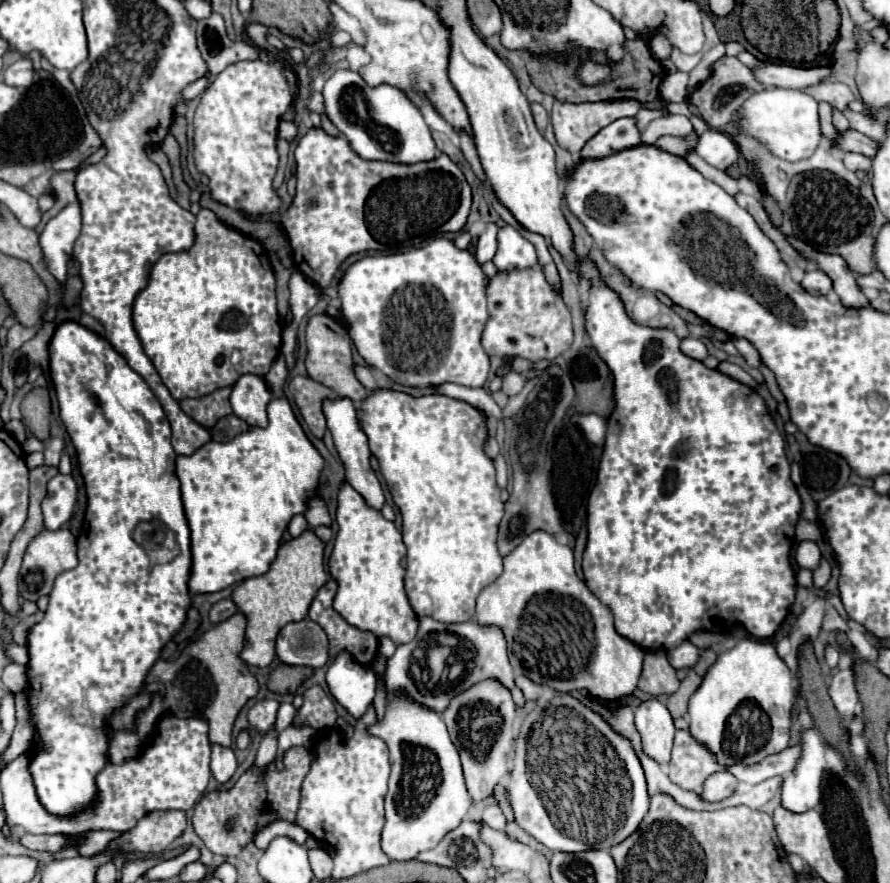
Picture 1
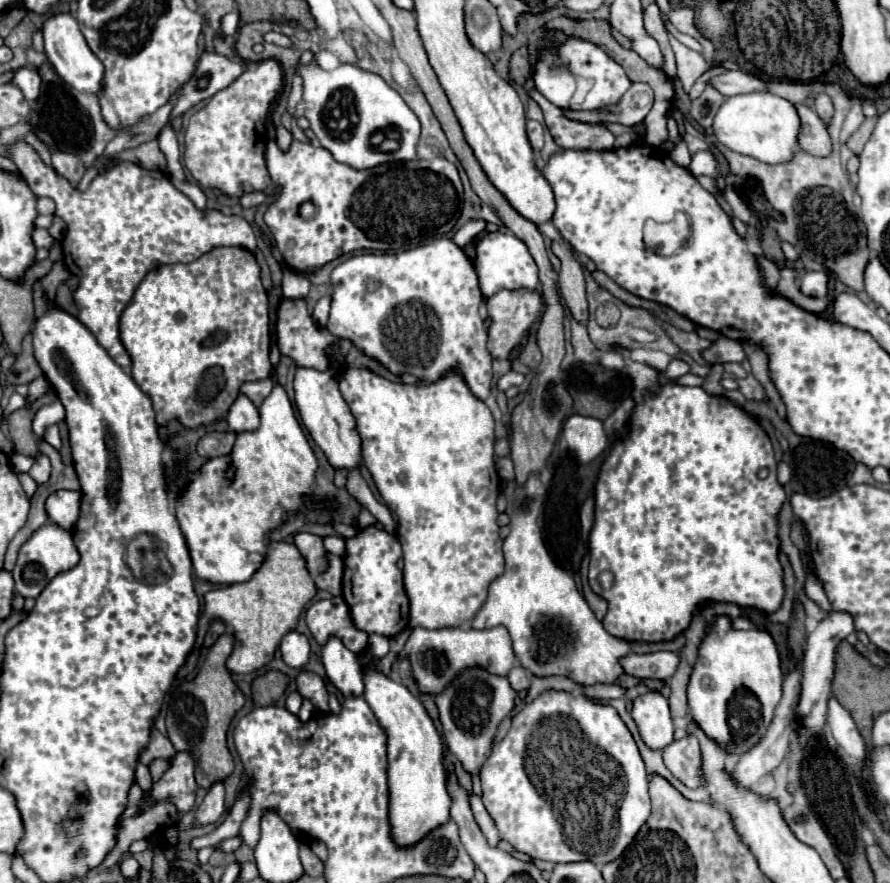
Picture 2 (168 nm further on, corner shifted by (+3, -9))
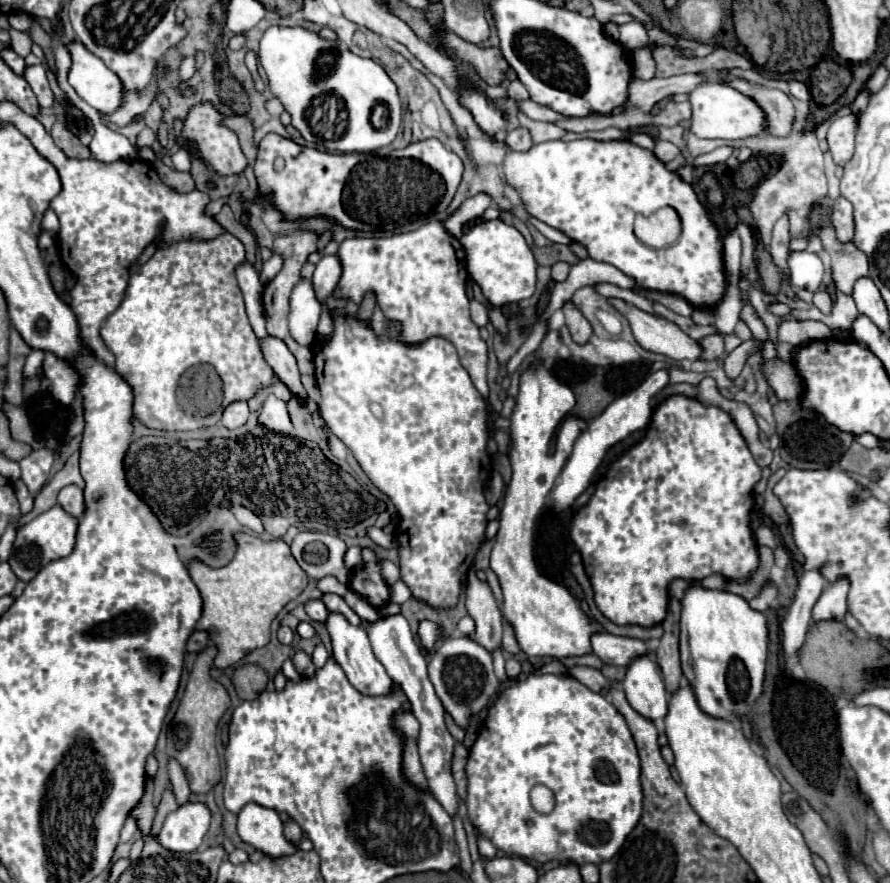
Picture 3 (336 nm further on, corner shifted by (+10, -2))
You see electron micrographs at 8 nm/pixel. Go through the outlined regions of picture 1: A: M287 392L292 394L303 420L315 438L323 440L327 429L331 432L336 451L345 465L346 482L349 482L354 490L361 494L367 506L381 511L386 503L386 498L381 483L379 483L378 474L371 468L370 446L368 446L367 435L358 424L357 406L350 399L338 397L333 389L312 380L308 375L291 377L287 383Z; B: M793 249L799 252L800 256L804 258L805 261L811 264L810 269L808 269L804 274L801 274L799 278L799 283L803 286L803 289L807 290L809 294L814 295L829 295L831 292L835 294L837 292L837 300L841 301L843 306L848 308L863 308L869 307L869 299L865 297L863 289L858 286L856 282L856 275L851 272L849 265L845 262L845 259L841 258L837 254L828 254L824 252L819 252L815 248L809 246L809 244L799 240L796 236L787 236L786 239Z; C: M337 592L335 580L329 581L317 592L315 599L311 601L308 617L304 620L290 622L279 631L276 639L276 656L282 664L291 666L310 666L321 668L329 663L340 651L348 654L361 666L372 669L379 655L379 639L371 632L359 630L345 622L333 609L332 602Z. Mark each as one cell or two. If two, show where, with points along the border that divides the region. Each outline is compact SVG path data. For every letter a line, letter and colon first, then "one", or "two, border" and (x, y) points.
A: two, border (337, 397), (327, 399), (322, 404), (327, 428)
B: two, border (811, 266), (813, 265), (820, 269), (830, 279), (832, 291)
C: two, border (307, 617), (312, 619), (325, 632), (329, 646), (328, 653), (331, 659)

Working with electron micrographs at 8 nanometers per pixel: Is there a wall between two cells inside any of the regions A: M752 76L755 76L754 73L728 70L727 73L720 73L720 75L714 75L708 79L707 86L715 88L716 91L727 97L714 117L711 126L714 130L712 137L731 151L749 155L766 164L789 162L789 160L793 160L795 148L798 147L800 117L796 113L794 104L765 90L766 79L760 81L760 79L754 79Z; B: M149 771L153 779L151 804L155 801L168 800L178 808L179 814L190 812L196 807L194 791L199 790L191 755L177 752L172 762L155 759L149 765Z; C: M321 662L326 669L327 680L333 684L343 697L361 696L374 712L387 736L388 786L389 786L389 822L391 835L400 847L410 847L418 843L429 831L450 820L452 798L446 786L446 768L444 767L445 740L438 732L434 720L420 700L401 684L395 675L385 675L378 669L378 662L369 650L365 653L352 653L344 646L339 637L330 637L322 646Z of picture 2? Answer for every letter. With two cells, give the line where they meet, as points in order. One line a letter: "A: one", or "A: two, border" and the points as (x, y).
A: two, border (765, 90), (755, 90), (727, 97)
B: two, border (171, 762), (160, 778), (153, 782)
C: two, border (357, 654), (357, 662), (363, 682), (361, 696)

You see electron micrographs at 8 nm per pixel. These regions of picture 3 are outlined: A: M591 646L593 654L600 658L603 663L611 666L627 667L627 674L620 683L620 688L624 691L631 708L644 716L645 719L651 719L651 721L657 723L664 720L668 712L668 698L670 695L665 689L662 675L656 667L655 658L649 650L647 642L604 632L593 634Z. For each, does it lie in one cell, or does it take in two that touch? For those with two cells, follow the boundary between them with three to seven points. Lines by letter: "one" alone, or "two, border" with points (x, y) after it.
A: two, border (651, 655), (641, 655), (626, 666)

